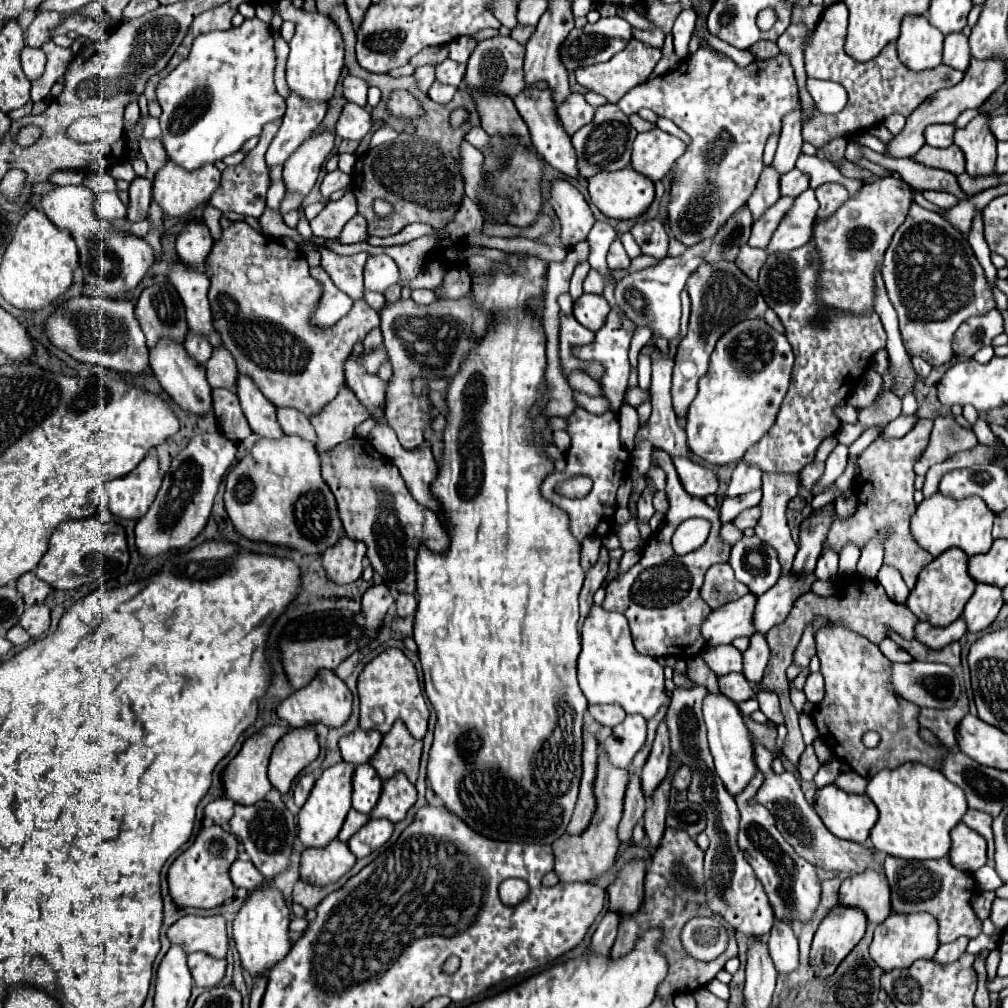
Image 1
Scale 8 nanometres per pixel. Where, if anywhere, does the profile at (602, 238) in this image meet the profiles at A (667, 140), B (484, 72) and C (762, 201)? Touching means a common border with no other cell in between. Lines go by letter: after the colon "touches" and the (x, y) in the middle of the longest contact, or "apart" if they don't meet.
A: apart
B: apart
C: apart

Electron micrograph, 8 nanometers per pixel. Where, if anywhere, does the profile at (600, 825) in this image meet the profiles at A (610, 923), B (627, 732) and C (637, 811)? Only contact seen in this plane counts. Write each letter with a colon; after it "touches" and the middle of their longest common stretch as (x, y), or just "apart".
A: apart
B: touches (610, 761)
C: touches (622, 812)

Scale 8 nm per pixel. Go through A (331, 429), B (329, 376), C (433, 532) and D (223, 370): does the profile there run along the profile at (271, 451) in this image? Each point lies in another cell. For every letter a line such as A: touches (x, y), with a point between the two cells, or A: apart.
A: touches (315, 447)
B: apart
C: touches (332, 493)
D: apart

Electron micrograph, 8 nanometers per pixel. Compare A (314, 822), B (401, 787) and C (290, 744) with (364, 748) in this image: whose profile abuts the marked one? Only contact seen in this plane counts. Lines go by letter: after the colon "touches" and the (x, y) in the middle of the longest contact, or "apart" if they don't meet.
A: touches (349, 762)
B: apart
C: apart

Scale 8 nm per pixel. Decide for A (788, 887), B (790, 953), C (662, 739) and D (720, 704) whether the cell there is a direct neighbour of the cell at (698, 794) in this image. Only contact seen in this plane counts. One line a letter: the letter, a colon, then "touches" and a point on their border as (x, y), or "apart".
A: touches (748, 861)
B: touches (771, 928)
C: touches (669, 738)
D: touches (710, 751)

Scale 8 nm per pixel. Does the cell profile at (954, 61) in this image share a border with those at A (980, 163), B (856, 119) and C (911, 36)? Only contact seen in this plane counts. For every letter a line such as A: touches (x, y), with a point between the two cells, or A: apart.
A: apart
B: touches (952, 67)
C: touches (942, 49)

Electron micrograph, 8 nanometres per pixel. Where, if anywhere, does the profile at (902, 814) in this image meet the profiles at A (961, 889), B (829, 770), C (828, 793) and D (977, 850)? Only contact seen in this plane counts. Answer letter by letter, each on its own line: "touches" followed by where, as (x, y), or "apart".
A: touches (916, 859)
B: apart
C: touches (878, 815)
D: touches (950, 837)

